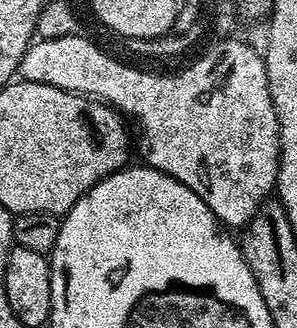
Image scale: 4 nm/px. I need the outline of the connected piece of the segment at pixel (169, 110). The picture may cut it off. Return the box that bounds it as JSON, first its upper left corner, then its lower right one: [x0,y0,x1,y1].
[18,36,280,226]

